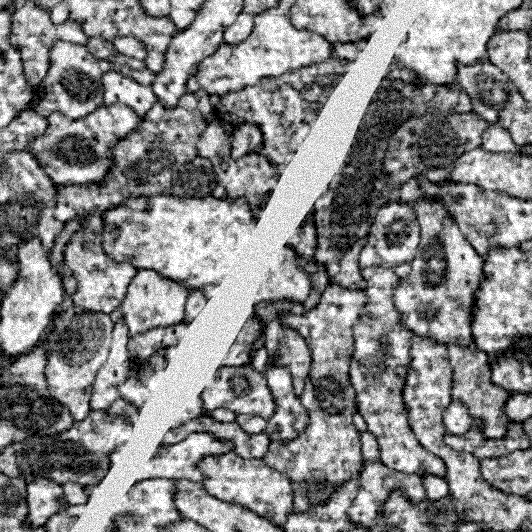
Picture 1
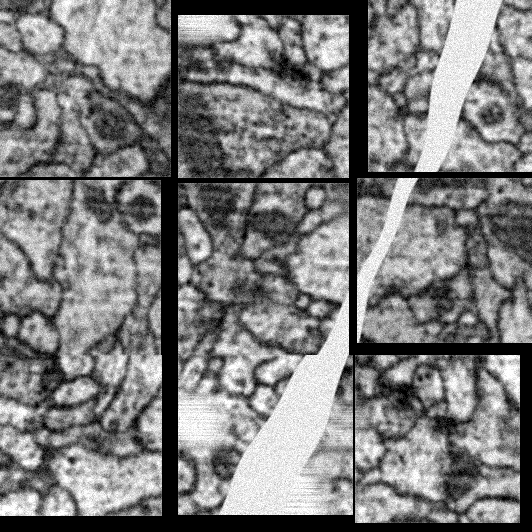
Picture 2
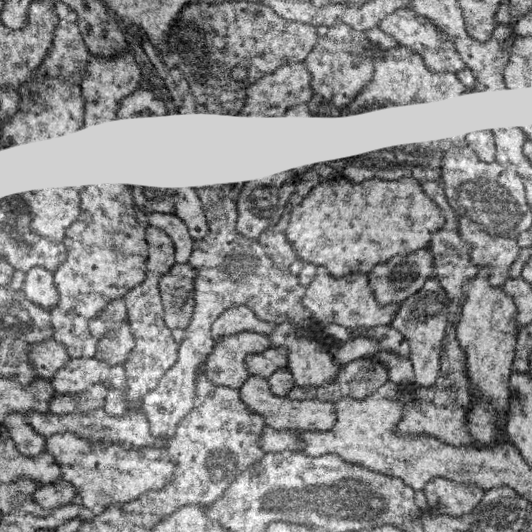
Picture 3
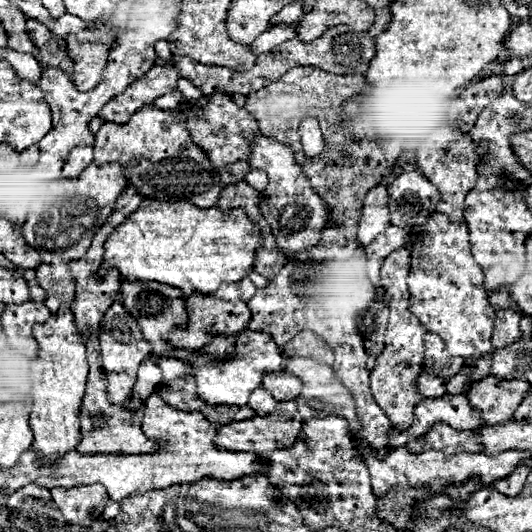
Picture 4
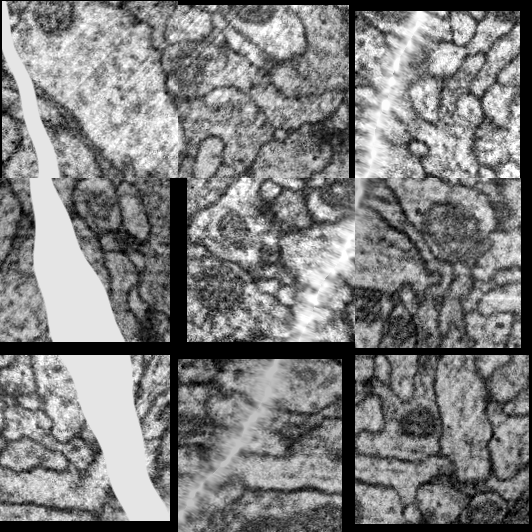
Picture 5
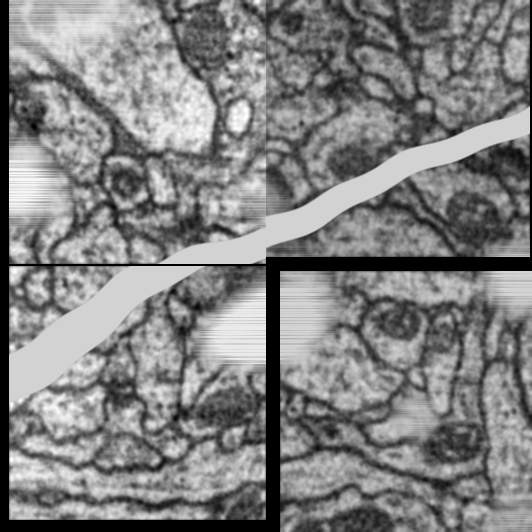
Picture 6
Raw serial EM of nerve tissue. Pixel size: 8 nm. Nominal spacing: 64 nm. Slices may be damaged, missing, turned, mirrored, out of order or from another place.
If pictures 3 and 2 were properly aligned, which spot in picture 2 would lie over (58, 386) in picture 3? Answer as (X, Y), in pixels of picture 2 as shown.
(58, 403)

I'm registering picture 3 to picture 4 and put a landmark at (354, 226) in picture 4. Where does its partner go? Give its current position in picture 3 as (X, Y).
(203, 215)

